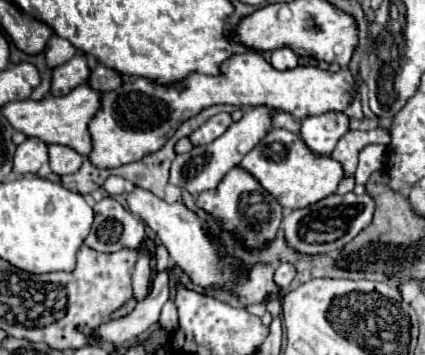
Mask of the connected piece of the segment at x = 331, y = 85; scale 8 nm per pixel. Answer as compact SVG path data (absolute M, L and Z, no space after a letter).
M234 53L220 65L218 75L206 77L202 73L190 73L184 81L172 85L160 85L146 77L126 77L120 89L102 93L102 105L88 125L94 141L94 149L88 159L102 169L140 161L144 155L158 151L186 119L218 103L236 107L270 105L272 109L304 119L328 111L346 111L354 101L356 91L358 85L348 67L334 73L322 71L320 67L276 71L260 53Z

